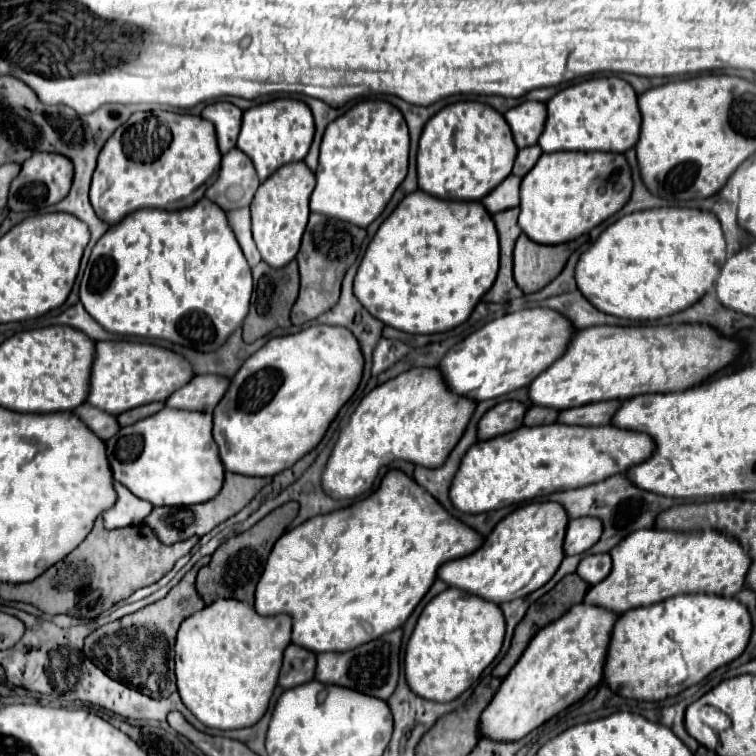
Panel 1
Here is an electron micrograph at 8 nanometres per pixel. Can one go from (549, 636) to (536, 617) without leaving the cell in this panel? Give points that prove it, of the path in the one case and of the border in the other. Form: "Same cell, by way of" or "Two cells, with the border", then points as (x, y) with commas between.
Two cells, with the border (503, 680), (518, 662), (530, 641), (539, 633), (539, 630), (563, 617), (575, 604), (584, 602)

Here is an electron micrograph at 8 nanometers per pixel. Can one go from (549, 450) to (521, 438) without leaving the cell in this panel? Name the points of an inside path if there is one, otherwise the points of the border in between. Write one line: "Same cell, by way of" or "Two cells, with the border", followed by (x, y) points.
Same cell, by way of (543, 444)

